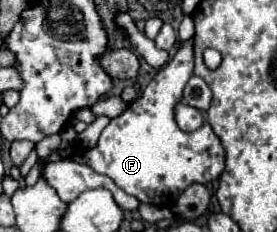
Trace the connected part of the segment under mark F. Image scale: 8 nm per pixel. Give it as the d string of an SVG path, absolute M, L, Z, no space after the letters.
M193 40L181 42L177 54L153 76L143 94L107 124L97 146L83 150L83 164L113 178L121 190L141 202L173 206L185 186L217 180L225 168L225 150L207 122L195 132L183 132L175 122L175 106L182 100L185 82L193 76L193 56Z

